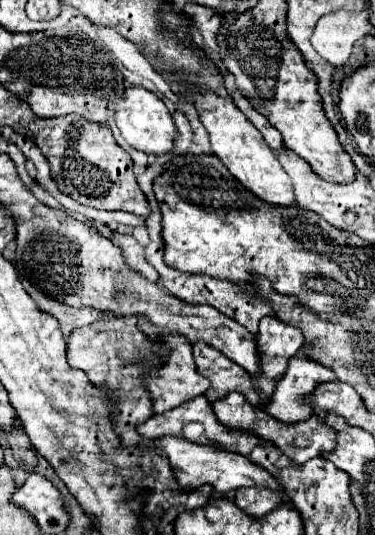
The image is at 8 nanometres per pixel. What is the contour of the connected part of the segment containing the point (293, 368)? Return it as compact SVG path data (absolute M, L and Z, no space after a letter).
M301 349L297 357L289 363L287 373L277 383L277 389L273 393L271 407L267 407L267 413L271 413L275 419L283 423L295 423L307 419L313 409L303 401L313 389L323 381L333 381L335 371L321 365L319 361L309 357L309 349Z

